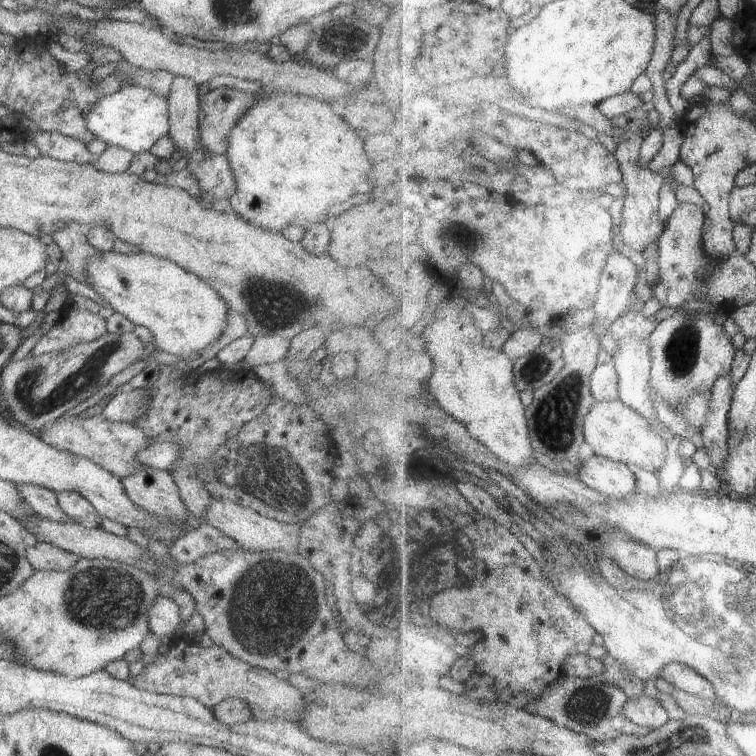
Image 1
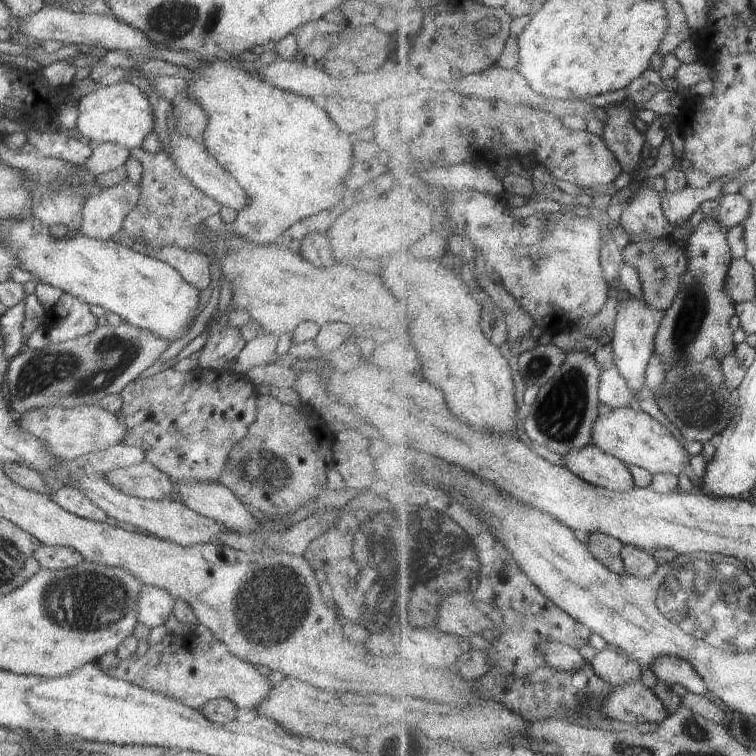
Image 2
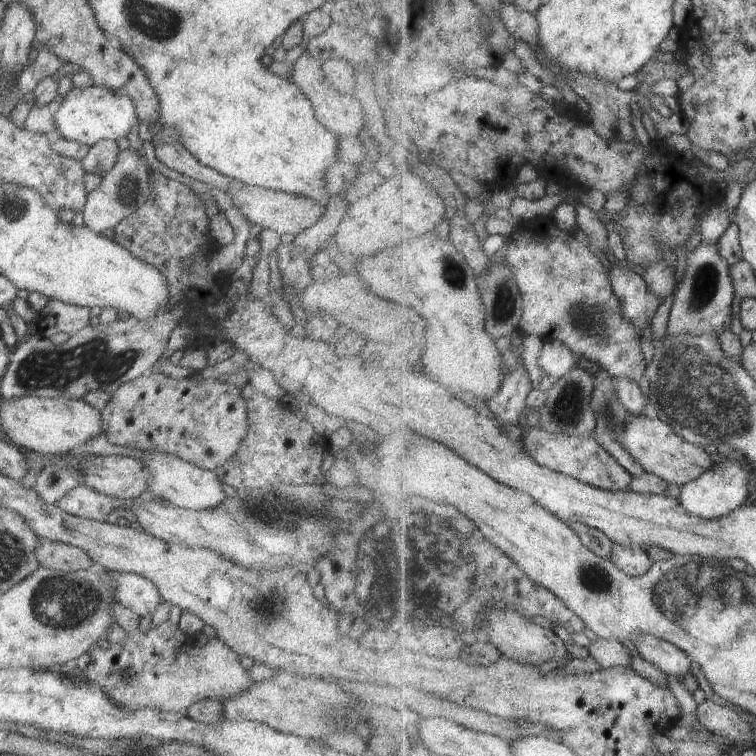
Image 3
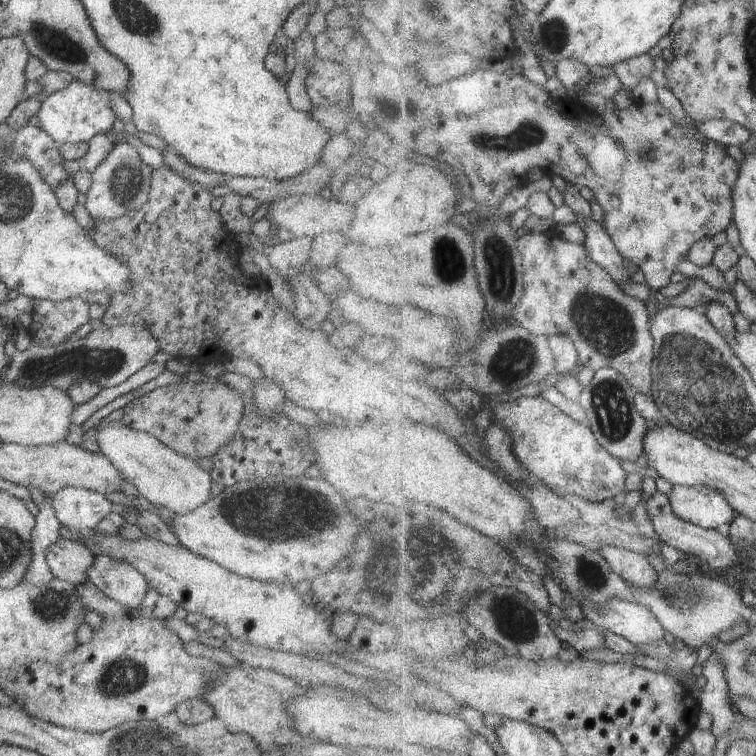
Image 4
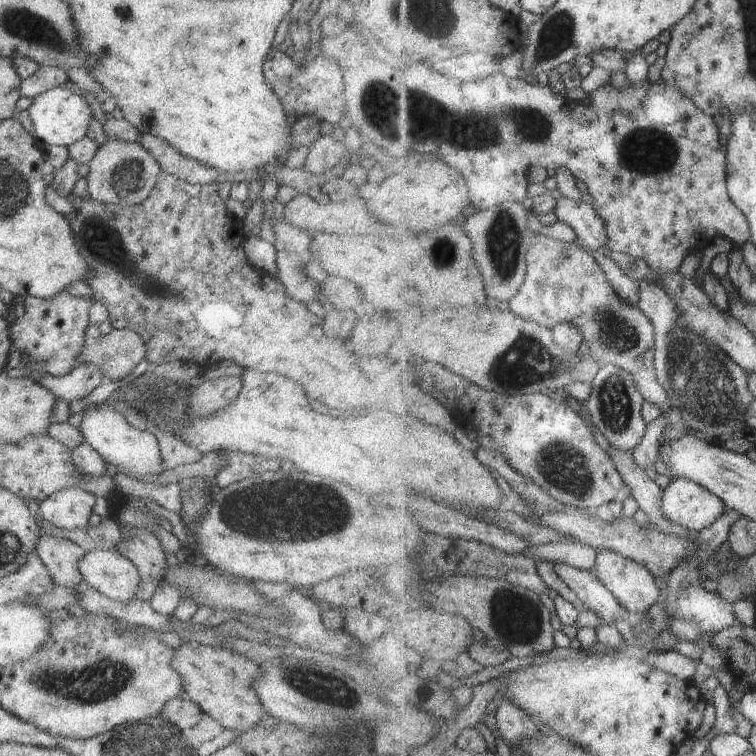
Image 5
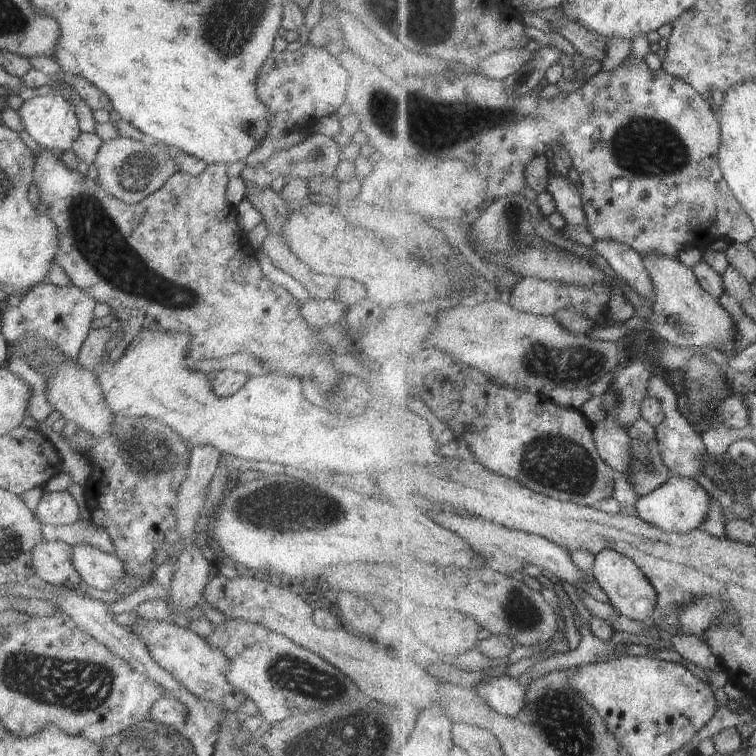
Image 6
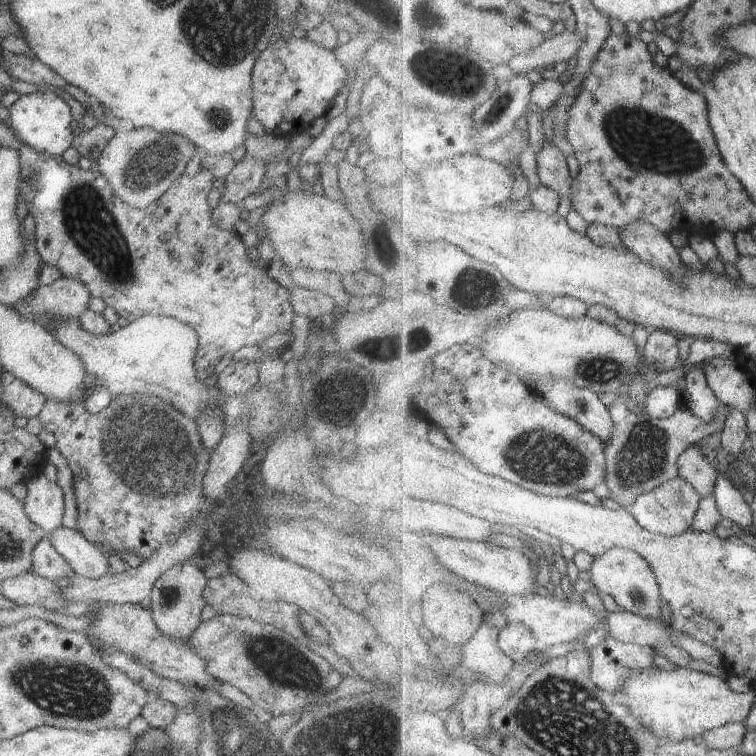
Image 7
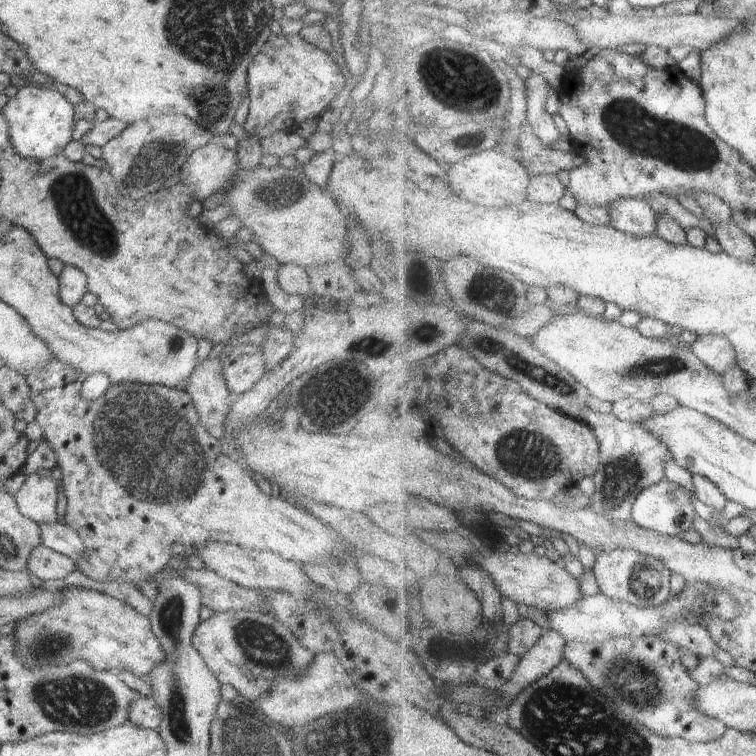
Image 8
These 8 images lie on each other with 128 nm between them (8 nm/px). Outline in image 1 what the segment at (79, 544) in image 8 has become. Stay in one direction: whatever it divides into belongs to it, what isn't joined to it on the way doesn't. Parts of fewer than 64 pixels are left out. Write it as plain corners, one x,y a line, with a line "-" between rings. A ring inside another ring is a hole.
158,594
155,603
150,605
148,617
149,630
166,643
170,638
178,636
179,608
167,596

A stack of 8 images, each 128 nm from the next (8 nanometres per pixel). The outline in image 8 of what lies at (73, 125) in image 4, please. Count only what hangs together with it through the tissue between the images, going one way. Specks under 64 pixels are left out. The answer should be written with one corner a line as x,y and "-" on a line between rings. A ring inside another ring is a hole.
26,85
9,98
1,111
9,126
12,148
22,158
43,161
62,155
66,145
72,141
75,107
55,88

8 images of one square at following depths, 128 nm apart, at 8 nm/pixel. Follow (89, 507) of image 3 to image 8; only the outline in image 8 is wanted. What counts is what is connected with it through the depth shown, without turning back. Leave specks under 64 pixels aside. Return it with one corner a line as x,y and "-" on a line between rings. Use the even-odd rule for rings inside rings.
27,475
14,498
20,512
39,525
58,522
58,488
52,477

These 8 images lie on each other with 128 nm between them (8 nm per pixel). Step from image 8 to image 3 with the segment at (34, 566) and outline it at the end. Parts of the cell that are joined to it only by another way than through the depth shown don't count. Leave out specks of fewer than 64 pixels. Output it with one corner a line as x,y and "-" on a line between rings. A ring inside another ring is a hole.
39,538
35,556
39,567
56,570
57,573
97,568
84,550
68,544
60,544
60,542
50,542
46,538

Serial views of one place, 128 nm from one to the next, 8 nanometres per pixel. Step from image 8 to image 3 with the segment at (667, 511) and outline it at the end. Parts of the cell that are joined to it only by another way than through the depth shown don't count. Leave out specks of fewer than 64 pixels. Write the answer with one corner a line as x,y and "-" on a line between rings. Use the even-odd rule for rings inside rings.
734,449
731,456
726,457
722,462
716,463
716,467
708,470
707,474
702,474
696,481
684,485
682,490
682,503
692,514
702,516
702,518
724,518
736,514
748,498
750,498
750,474
754,464
740,450

